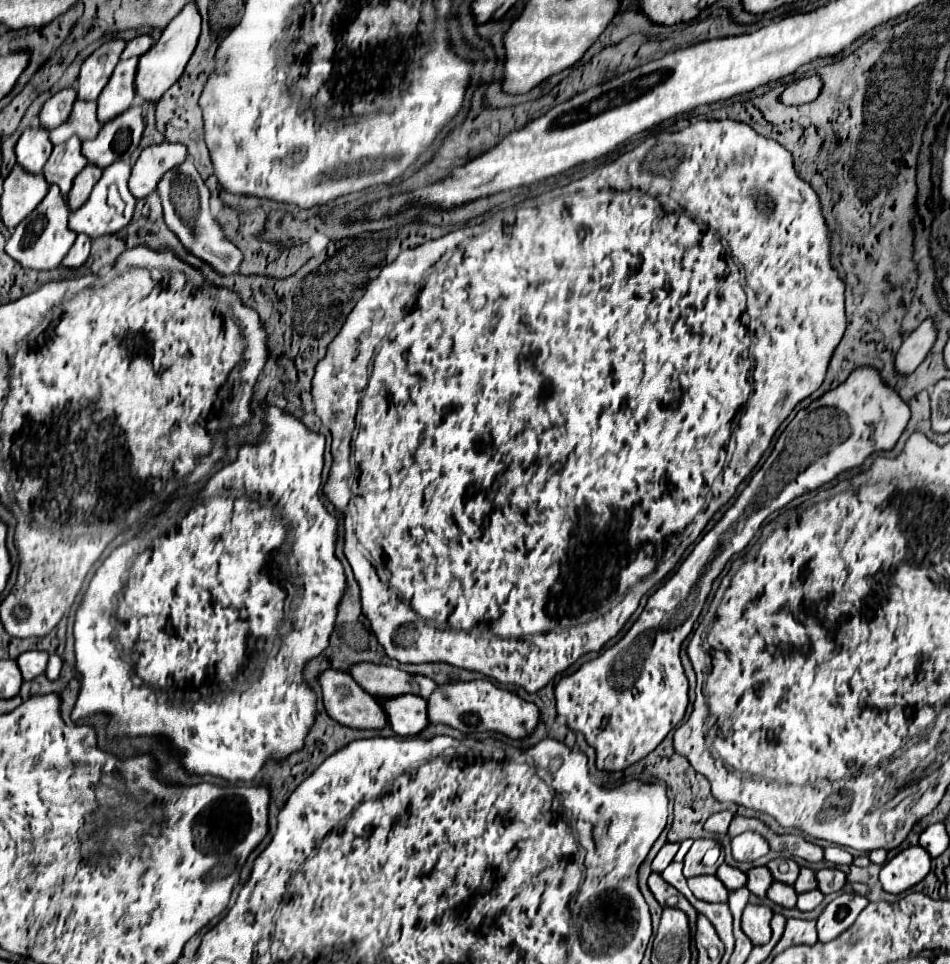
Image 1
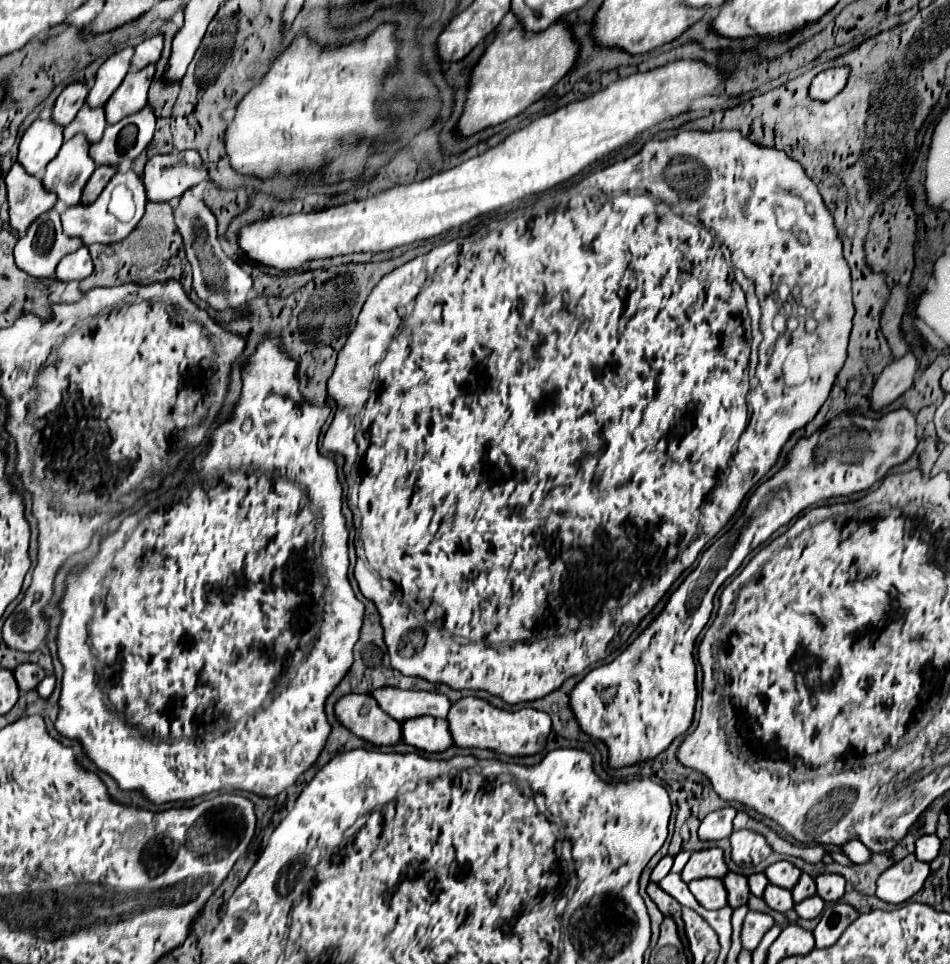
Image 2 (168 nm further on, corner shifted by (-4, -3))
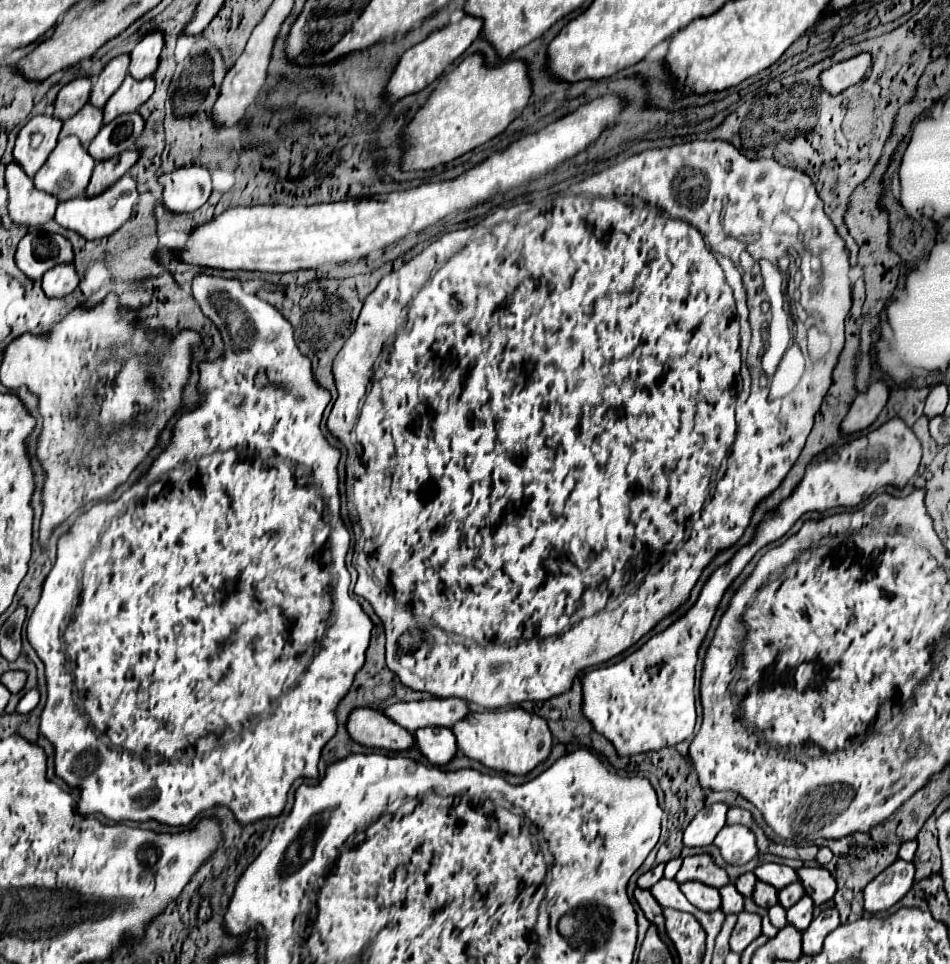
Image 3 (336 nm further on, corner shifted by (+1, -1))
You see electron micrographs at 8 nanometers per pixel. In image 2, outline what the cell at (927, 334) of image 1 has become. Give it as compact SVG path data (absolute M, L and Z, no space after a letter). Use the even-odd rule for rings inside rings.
M907 352L905 356L893 360L877 378L873 386L871 406L873 410L881 410L883 406L889 406L897 396L901 396L905 390L913 386L917 374L917 358L913 352Z

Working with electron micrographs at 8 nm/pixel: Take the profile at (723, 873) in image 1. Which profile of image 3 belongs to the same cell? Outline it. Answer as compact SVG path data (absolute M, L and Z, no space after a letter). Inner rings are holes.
M732 882L720 890L720 896L722 896L722 912L724 914L740 914L744 910L744 896L738 894L738 890L734 890Z

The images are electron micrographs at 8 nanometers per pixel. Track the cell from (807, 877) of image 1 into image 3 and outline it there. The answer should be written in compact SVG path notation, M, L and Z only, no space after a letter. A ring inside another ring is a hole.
M792 882L792 884L786 886L782 892L778 892L778 904L788 910L788 908L794 906L802 896L804 896L802 884L800 884L800 882Z

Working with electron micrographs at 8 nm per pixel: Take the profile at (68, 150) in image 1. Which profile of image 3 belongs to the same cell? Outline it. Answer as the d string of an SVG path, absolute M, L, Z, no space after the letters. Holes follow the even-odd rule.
M60 138L54 154L50 154L48 162L44 162L42 170L34 176L34 186L54 194L58 200L84 196L94 164L94 158L90 158L78 138Z

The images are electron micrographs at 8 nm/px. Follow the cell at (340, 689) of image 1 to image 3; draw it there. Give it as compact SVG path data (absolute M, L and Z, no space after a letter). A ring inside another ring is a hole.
M352 710L348 718L348 732L358 744L372 748L408 750L414 746L414 734L402 730L402 726L378 710Z

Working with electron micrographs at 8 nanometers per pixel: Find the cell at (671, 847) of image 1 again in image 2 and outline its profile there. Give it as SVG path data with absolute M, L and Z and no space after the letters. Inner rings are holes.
M663 856L661 860L659 860L659 864L655 866L655 870L653 870L653 874L651 874L651 880L653 882L661 882L669 872L671 872L671 866L673 866L673 856Z

